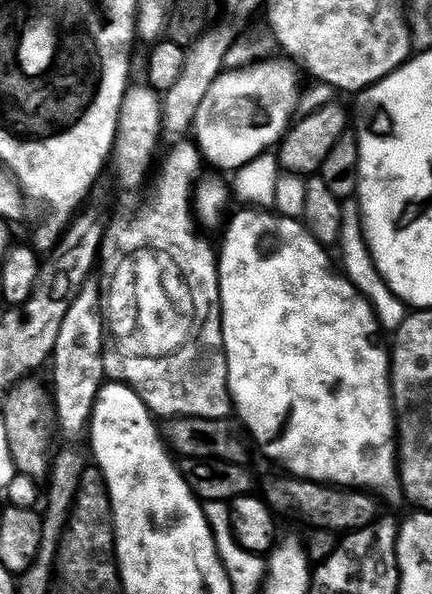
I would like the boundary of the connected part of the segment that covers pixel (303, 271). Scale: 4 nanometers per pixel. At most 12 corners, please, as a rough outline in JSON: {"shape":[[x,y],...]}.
{"shape":[[302,220],[217,253],[228,391],[286,472],[400,500],[380,321]]}

